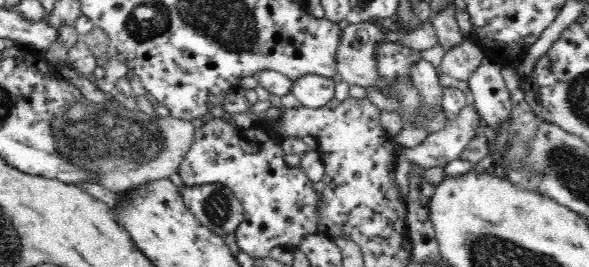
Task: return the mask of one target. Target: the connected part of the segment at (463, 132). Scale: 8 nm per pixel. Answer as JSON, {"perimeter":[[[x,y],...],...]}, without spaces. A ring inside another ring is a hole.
{"perimeter":[[[475,104],[463,106],[463,109],[451,118],[439,131],[431,132],[421,145],[414,148],[405,149],[405,155],[399,157],[395,161],[395,183],[399,187],[401,196],[405,199],[409,191],[408,167],[409,164],[421,164],[430,167],[443,167],[447,163],[451,163],[454,159],[461,158],[461,153],[467,149],[467,145],[475,139],[479,130],[484,126],[481,114],[477,110]]]}

